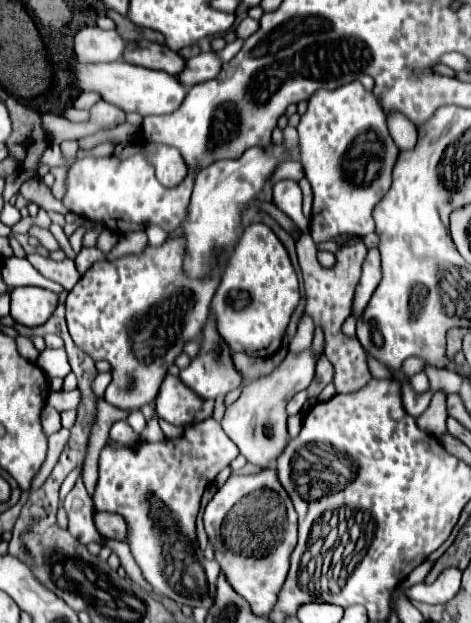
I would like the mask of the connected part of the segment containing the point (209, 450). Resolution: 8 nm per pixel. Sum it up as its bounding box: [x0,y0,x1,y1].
[94,419,238,607]

